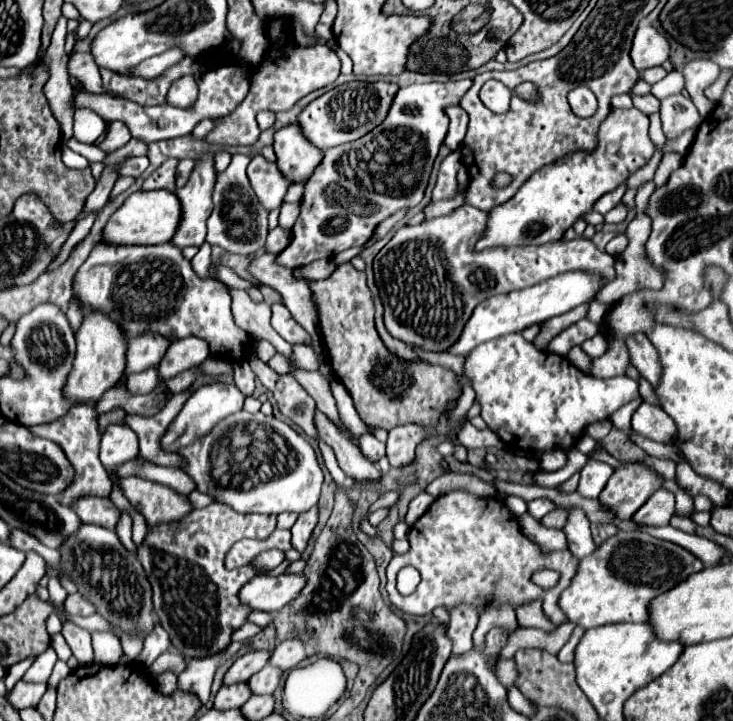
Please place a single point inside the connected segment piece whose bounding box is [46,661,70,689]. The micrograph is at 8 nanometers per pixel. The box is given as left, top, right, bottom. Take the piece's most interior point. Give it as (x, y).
(61, 670)

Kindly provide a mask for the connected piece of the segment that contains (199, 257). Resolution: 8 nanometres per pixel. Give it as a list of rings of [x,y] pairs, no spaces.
[[[204,242],[196,254],[196,257],[192,259],[192,267],[194,271],[200,275],[200,277],[208,277],[208,269],[211,265],[211,245]]]

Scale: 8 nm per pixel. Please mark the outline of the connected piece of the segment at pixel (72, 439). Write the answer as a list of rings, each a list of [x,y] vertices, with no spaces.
[[[76,407],[68,419],[60,419],[60,423],[50,423],[48,427],[32,427],[30,429],[34,435],[46,437],[54,443],[60,445],[60,449],[66,453],[68,461],[74,467],[74,479],[68,485],[68,489],[60,495],[60,503],[70,507],[76,499],[94,495],[94,497],[104,497],[110,499],[112,491],[112,481],[104,469],[104,465],[98,459],[98,443],[100,443],[100,433],[98,433],[98,421],[96,421],[96,409],[94,407]]]

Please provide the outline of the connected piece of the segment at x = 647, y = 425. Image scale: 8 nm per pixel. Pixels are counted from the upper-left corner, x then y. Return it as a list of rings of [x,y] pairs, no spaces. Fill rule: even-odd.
[[[646,401],[634,411],[632,429],[658,443],[672,443],[676,439],[676,425],[672,419],[658,405]]]

